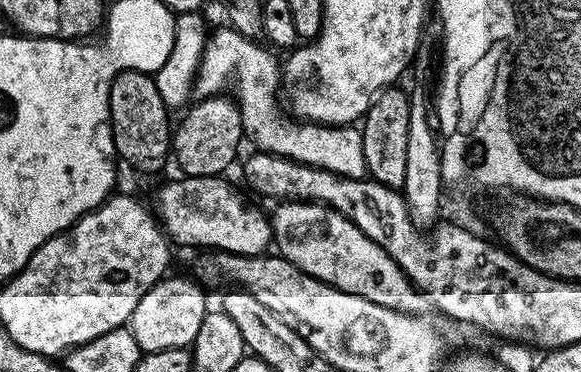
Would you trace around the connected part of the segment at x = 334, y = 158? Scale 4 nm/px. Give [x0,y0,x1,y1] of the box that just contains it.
[193,26,367,179]

